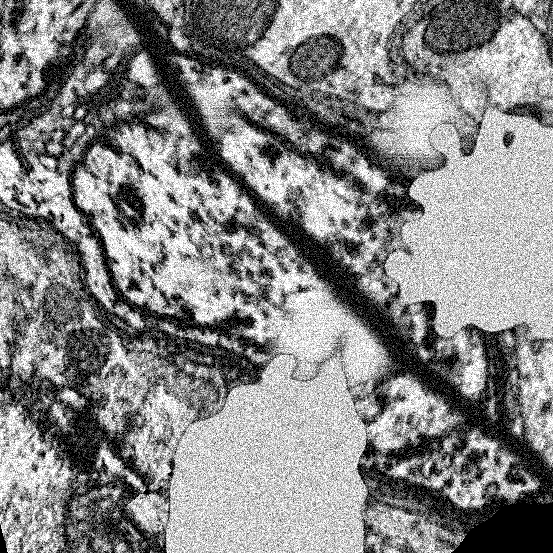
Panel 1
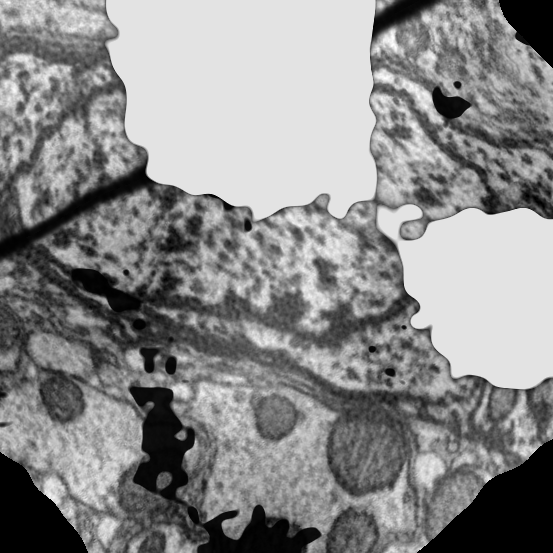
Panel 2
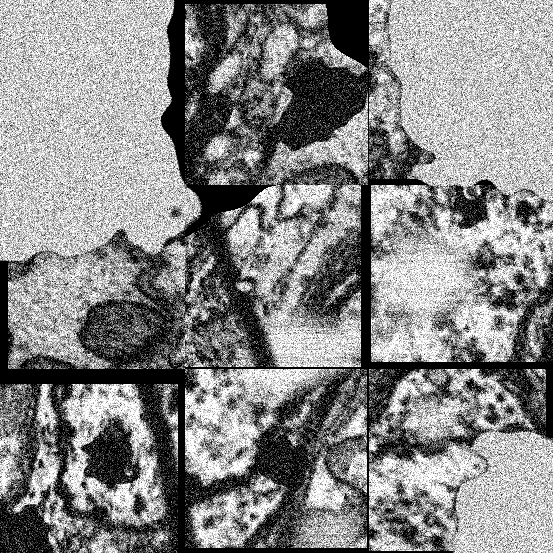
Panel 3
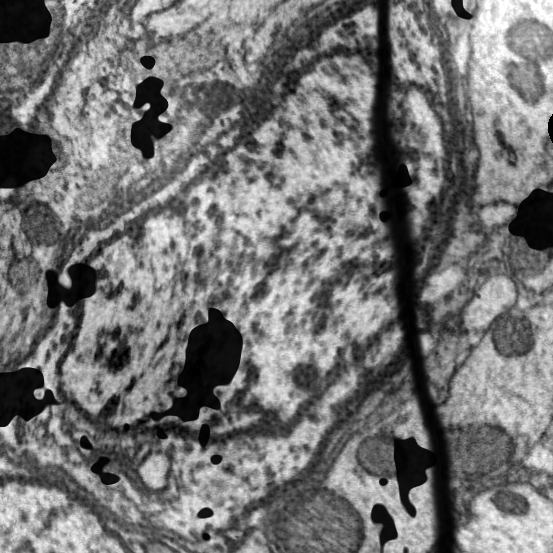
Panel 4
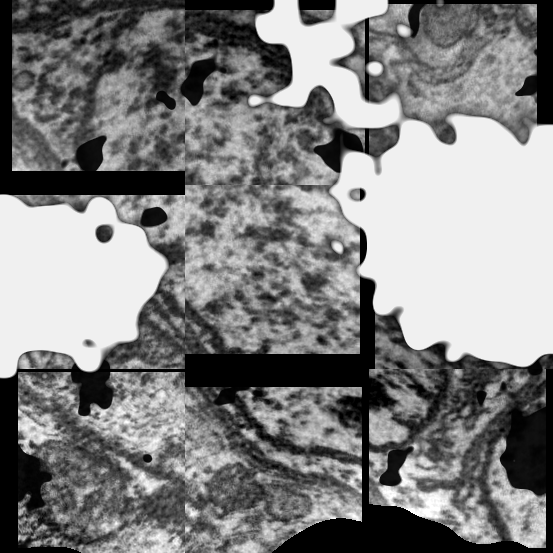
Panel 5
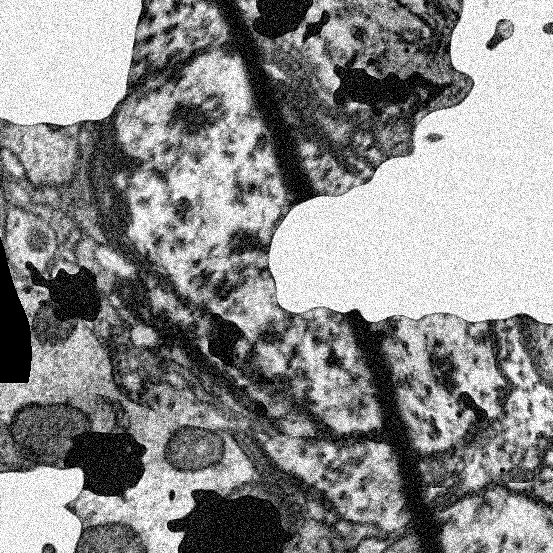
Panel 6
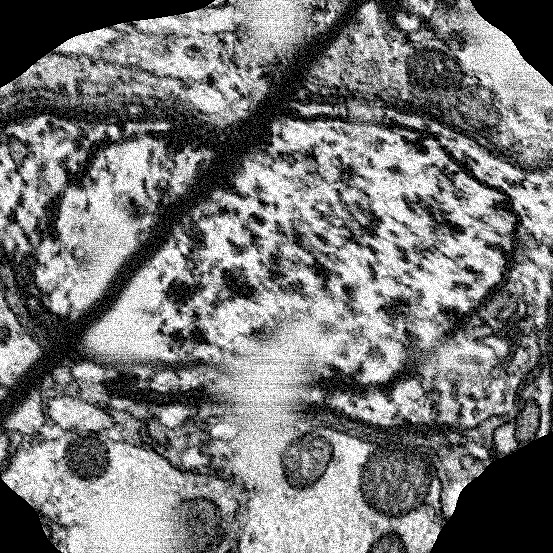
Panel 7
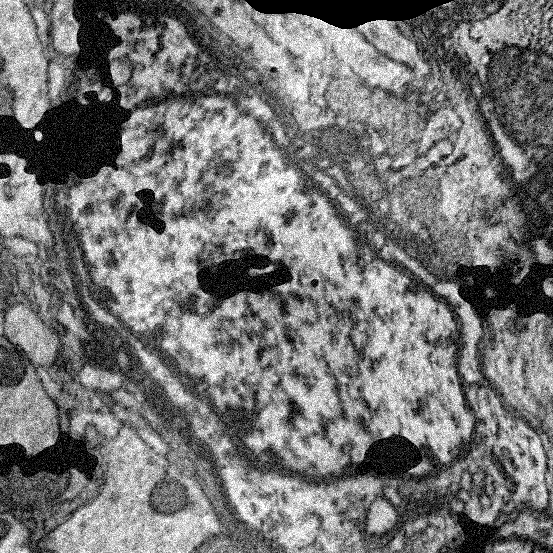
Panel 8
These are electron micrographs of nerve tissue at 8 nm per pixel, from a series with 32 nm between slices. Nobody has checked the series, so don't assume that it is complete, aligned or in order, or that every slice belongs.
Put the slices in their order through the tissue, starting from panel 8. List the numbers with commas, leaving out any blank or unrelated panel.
8, 2, 4, 1, 5, 3, 6, 7

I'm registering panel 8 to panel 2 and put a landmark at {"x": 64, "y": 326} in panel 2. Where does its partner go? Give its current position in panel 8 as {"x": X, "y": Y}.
{"x": 48, "y": 314}

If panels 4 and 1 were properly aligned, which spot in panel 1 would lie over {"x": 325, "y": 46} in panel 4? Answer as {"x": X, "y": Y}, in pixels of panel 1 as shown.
{"x": 389, "y": 461}

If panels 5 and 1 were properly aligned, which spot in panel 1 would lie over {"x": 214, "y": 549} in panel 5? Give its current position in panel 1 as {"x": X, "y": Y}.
{"x": 32, "y": 388}

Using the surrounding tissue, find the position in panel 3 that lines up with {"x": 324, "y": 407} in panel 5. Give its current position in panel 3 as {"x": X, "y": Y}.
{"x": 109, "y": 413}

